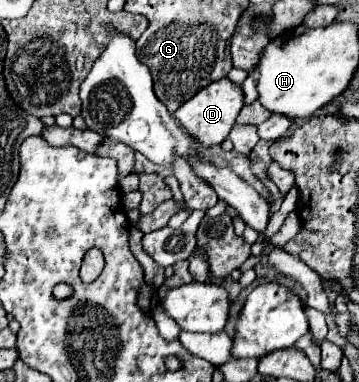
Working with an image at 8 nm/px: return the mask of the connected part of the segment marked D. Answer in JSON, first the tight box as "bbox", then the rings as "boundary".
{"bbox":[175,79,243,147],"boundary":[[[221,79],[213,81],[213,85],[207,85],[185,105],[181,105],[181,109],[175,111],[175,119],[203,147],[215,147],[227,139],[241,109],[243,109],[243,91],[237,85],[233,85],[229,79]]]}

